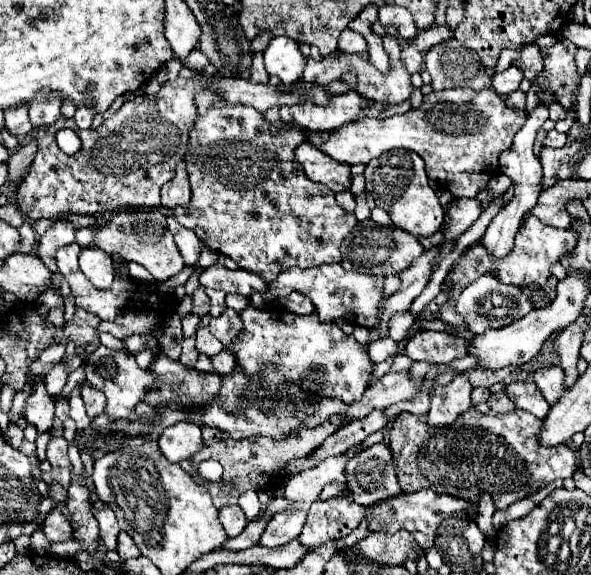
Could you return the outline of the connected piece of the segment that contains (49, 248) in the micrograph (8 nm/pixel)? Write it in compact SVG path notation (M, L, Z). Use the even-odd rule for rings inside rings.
M65 219L55 221L41 237L41 241L37 243L37 255L51 269L51 273L57 273L55 251L63 245L71 245L73 241L75 241L75 227Z

